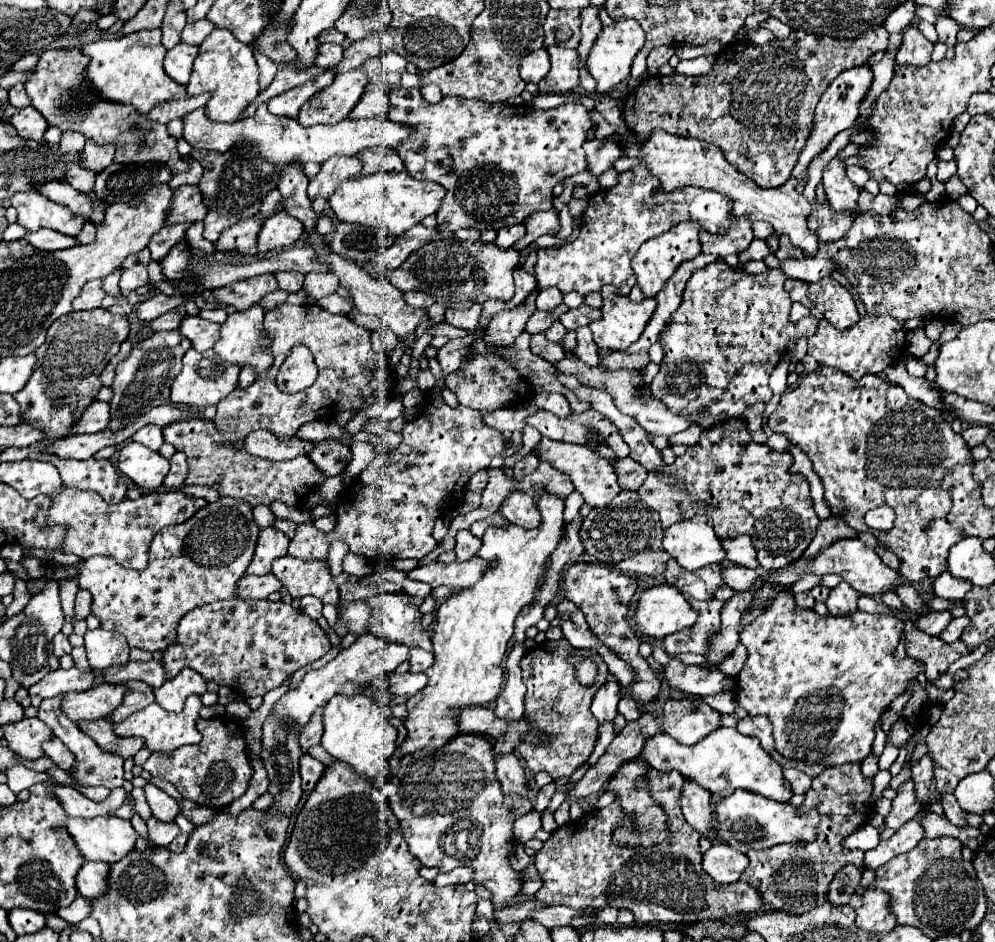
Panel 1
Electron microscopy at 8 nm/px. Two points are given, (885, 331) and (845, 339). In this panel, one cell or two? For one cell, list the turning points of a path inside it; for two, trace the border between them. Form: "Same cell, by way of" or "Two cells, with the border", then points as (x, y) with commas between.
Same cell, by way of (865, 336)

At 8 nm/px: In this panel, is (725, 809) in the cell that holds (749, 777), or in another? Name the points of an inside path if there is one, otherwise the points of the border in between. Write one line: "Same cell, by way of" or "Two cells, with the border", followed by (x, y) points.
Two cells, with the border (714, 802), (727, 798), (736, 790), (744, 789), (751, 790), (753, 793), (765, 796), (770, 800), (790, 803)

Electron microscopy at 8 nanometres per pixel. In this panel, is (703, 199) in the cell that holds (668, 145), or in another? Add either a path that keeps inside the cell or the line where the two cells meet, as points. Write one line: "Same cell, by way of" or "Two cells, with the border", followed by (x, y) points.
Two cells, with the border (665, 191), (673, 192), (674, 190), (683, 190), (688, 186), (695, 186), (725, 194), (729, 201), (731, 201)

